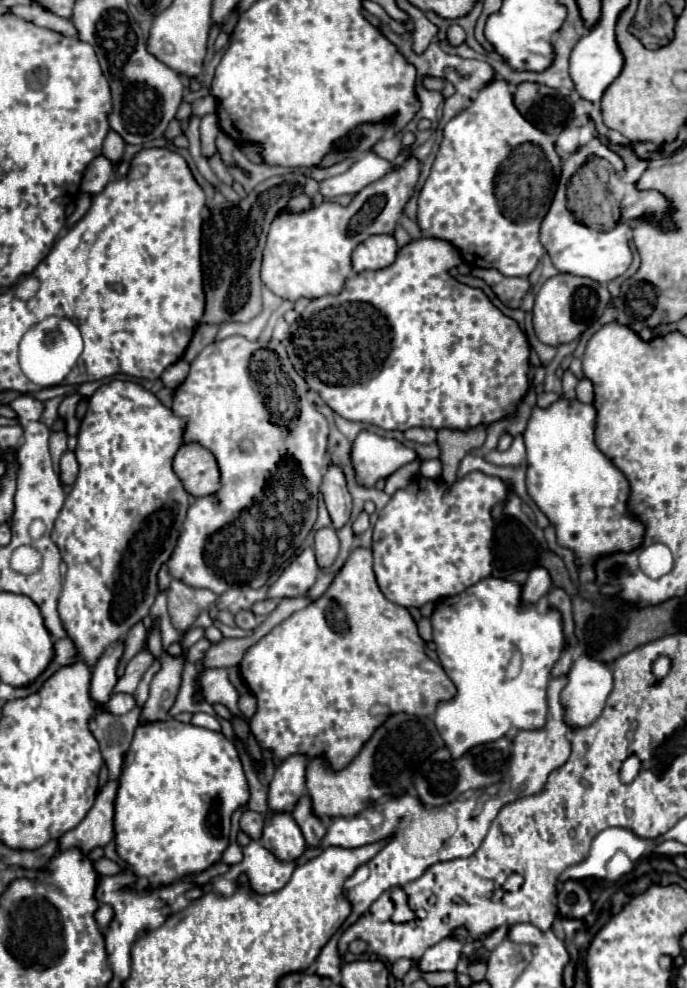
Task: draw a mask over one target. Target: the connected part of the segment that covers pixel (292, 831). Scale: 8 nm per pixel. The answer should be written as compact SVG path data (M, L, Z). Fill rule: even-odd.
M269 814L259 842L267 850L273 850L277 858L285 858L285 862L297 860L307 848L305 838L291 814Z

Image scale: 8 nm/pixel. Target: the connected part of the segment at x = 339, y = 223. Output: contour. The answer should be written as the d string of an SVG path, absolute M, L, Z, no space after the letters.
M409 158L381 180L365 186L347 208L335 202L323 202L301 214L279 212L271 224L267 250L263 252L261 278L267 288L289 302L337 294L349 278L351 252L371 234L393 234L417 178L419 162Z

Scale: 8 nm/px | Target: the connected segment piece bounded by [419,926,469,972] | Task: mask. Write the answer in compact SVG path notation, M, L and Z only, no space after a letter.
M457 926L449 938L443 938L435 946L431 946L419 960L419 968L425 972L441 972L441 970L455 970L461 956L463 946L469 938L465 926Z

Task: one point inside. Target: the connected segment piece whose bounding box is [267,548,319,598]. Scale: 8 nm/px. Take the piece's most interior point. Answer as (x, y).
(299, 576)

